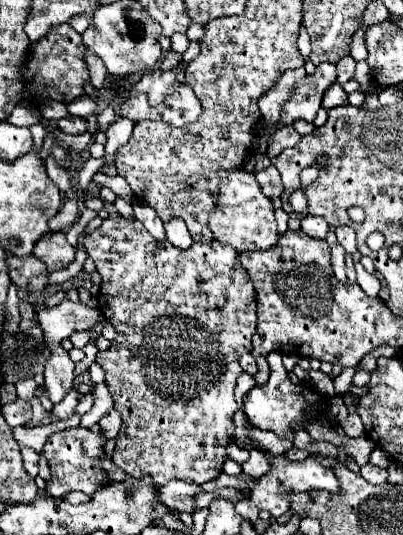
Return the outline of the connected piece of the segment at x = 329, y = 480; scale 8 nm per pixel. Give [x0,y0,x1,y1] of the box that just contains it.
[248,456,340,518]

